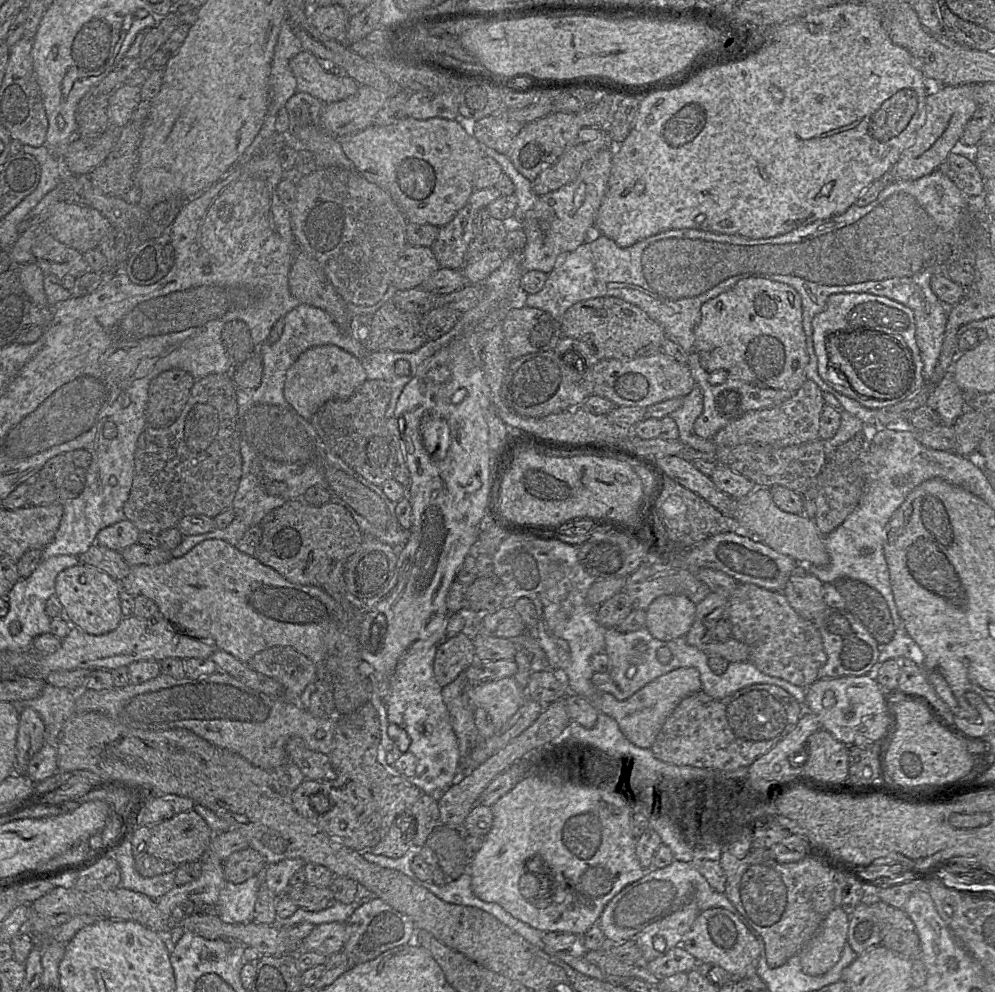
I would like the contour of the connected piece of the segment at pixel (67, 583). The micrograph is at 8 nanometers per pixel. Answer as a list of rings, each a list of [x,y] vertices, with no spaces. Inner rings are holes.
[[[78,563],[61,571],[55,582],[55,595],[63,606],[64,619],[91,635],[104,635],[115,630],[122,621],[121,583],[104,571]]]

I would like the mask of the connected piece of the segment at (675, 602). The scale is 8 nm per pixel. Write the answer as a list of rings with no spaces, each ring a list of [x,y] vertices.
[[[681,594],[657,597],[646,609],[645,627],[661,641],[685,635],[696,620],[696,604]]]

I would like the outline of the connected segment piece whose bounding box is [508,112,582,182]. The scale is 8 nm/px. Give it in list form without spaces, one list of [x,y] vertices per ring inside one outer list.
[[[553,112],[526,124],[514,139],[508,157],[514,167],[532,182],[543,169],[557,161],[565,149],[573,143],[581,128],[575,114]]]

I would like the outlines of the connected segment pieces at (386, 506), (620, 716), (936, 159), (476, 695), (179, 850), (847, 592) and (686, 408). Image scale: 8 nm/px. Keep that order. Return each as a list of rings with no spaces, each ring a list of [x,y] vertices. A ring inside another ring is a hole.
[[[510,225],[510,229],[504,241],[504,247],[509,251],[509,256],[503,263],[492,272],[483,282],[483,298],[473,309],[462,313],[456,325],[446,334],[435,340],[429,340],[419,349],[412,352],[396,352],[390,350],[368,351],[365,345],[366,333],[371,324],[373,315],[378,310],[378,304],[372,306],[361,306],[347,303],[347,309],[354,316],[354,335],[343,333],[333,318],[324,310],[307,304],[300,304],[284,316],[284,329],[280,338],[274,343],[263,342],[259,346],[259,352],[263,361],[263,373],[261,383],[258,388],[236,388],[237,394],[237,427],[240,435],[241,455],[242,455],[242,476],[232,505],[235,512],[233,521],[223,529],[215,529],[212,532],[199,535],[184,536],[182,542],[171,551],[172,558],[179,558],[187,554],[198,544],[210,539],[224,540],[227,543],[237,546],[245,532],[252,526],[260,525],[263,518],[273,509],[282,506],[287,499],[302,498],[310,487],[322,487],[327,489],[332,495],[332,502],[345,506],[352,514],[363,534],[370,534],[380,541],[398,549],[408,540],[410,531],[403,528],[396,516],[396,503],[387,498],[382,486],[377,486],[366,480],[363,476],[352,469],[341,457],[334,453],[321,439],[310,420],[303,418],[285,399],[284,385],[288,369],[298,360],[305,351],[325,345],[334,345],[353,354],[362,361],[363,367],[369,380],[385,380],[392,388],[393,395],[389,407],[386,411],[387,419],[395,415],[396,407],[400,395],[404,389],[415,378],[425,363],[443,347],[449,344],[454,338],[459,336],[466,329],[478,323],[487,316],[499,302],[522,303],[523,291],[521,288],[522,250],[526,243],[526,235],[521,227]],[[254,458],[259,458],[262,470],[256,475],[251,473],[251,462]],[[271,481],[281,481],[286,483],[288,490],[286,498],[282,496],[271,496],[265,492],[265,484]]]
[[[694,667],[678,668],[646,684],[643,688],[635,692],[631,697],[627,698],[624,701],[618,701],[613,695],[605,692],[598,692],[588,701],[599,711],[599,713],[603,713],[612,717],[617,722],[622,734],[632,744],[639,748],[650,749],[666,719],[674,711],[677,705],[685,697],[699,690],[701,690],[699,671]]]
[[[929,83],[923,125],[890,170],[887,181],[913,181],[937,170],[952,151],[960,148],[965,126],[978,107],[974,85],[934,86]]]
[[[505,677],[470,687],[469,699],[473,704],[473,713],[478,707],[483,708],[488,713],[496,733],[496,731],[500,730],[511,716],[524,704],[527,697],[513,677]]]
[[[194,809],[181,812],[150,828],[147,853],[177,865],[199,860],[214,833]]]
[[[843,577],[834,586],[845,599],[846,611],[858,618],[880,647],[893,639],[896,628],[883,596],[867,584]]]
[[[697,386],[685,397],[680,408],[670,414],[679,429],[679,440],[686,446],[705,453],[715,453],[717,445],[712,439],[704,439],[695,434],[693,425],[703,411],[703,394]]]

